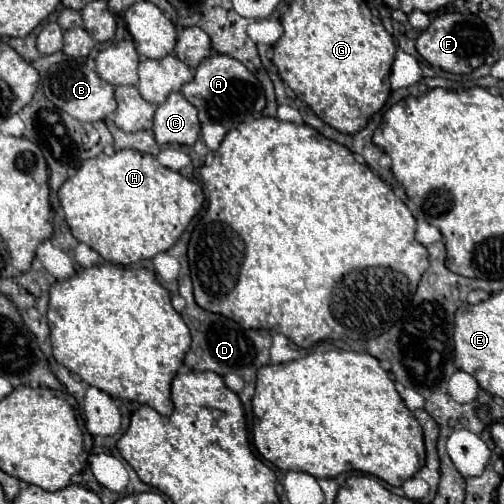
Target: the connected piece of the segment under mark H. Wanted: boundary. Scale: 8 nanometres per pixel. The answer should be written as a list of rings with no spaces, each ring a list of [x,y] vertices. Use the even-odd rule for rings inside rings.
[[[119,150],[111,156],[101,154],[97,158],[85,160],[77,174],[59,188],[59,200],[71,234],[79,242],[85,242],[97,250],[107,262],[129,266],[141,260],[149,260],[159,252],[167,252],[181,238],[193,216],[201,210],[205,196],[199,184],[191,182],[175,170],[161,166],[155,156],[143,154],[139,150]]]

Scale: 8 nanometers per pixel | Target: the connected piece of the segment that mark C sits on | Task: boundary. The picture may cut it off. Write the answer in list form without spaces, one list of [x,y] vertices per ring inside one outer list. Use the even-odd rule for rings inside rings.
[[[173,92],[155,110],[153,132],[157,144],[191,146],[199,138],[199,128],[197,110],[185,100],[185,96],[181,96],[181,92]]]

